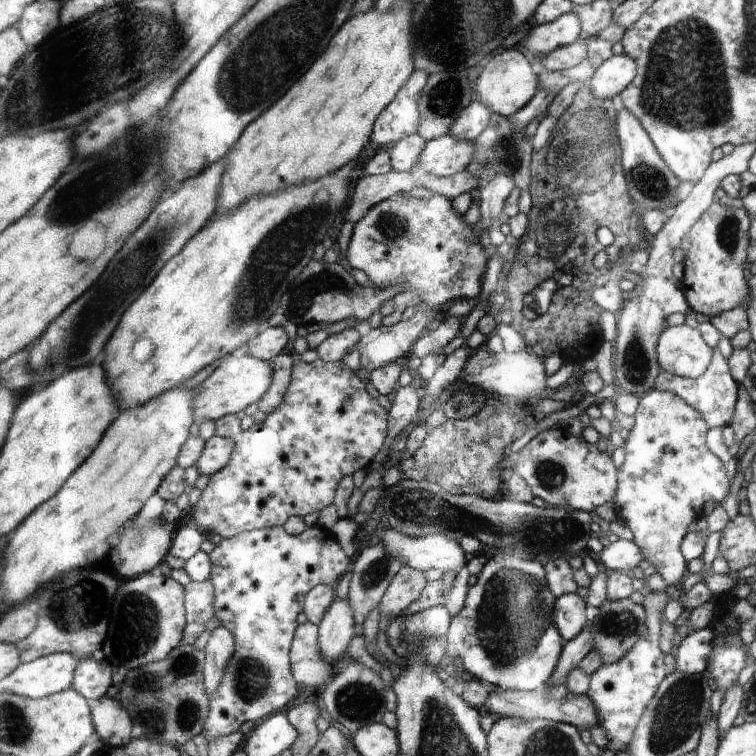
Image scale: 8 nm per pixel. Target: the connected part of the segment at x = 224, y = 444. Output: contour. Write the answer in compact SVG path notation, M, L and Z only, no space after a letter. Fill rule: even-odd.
M213 435L204 444L203 454L196 462L200 476L212 476L228 465L236 450L236 439Z

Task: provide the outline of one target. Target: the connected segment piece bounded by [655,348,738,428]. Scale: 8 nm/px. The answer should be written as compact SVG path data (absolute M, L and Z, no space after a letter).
M713 348L713 359L711 360L706 372L695 379L674 376L666 371L660 371L656 377L655 388L662 391L670 391L680 398L684 399L694 408L694 410L702 414L704 420L708 424L708 428L715 426L730 426L738 397L738 383L732 374L730 374L730 366L728 366L728 357L722 356L722 352L717 348Z

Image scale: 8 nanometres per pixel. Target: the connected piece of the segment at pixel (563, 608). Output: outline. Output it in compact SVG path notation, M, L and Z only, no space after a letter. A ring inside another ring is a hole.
M578 593L563 594L555 600L554 626L564 642L576 638L585 628L586 607L586 600Z

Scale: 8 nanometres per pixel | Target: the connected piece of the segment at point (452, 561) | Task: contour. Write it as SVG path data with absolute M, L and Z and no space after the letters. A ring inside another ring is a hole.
M394 529L383 530L378 542L388 554L398 556L404 565L426 571L458 572L468 561L459 541L447 533L407 537Z

